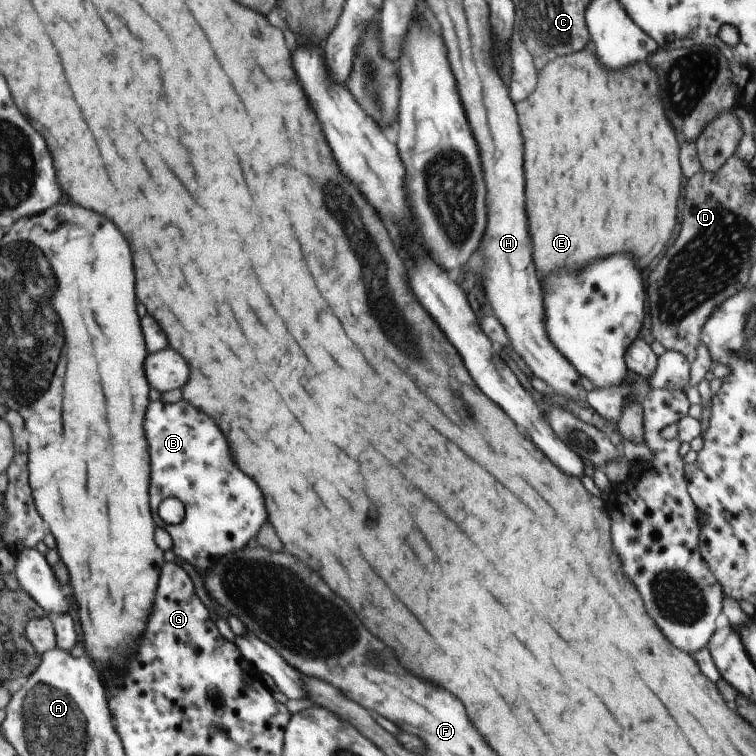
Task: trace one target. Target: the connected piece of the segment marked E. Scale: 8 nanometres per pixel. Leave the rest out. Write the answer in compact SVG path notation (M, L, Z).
M587 45L584 50L576 54L568 54L558 58L554 62L546 64L544 70L538 74L538 88L528 96L528 100L518 102L518 122L524 138L524 178L526 178L526 214L530 222L530 234L532 234L532 246L534 246L534 264L536 268L546 276L556 268L562 266L574 266L582 268L594 258L610 256L616 252L632 252L638 266L648 266L666 246L666 242L672 236L672 230L676 226L676 214L678 214L678 198L682 190L682 172L680 172L680 162L678 162L678 142L676 134L672 130L672 124L668 122L662 100L660 100L660 84L658 84L658 74L646 64L646 62L636 62L632 66L620 68L620 70L610 70L604 68L596 54L594 46Z

